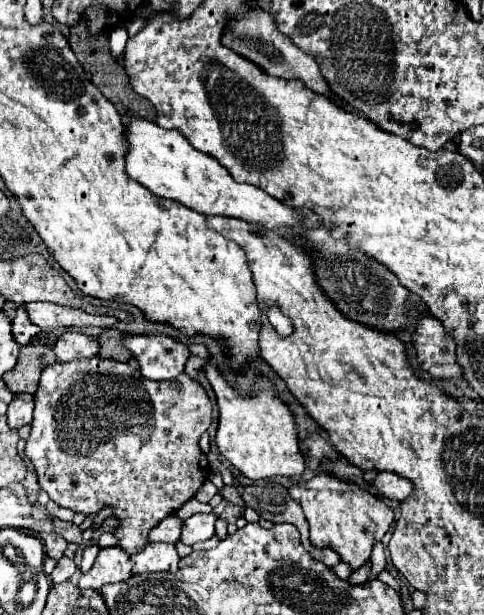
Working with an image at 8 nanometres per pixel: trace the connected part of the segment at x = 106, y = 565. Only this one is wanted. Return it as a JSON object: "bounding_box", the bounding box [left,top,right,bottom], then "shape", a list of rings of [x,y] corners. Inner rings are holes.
{"bounding_box":[78,548,132,588],"shape":[[[102,548],[90,572],[82,574],[78,586],[80,588],[102,588],[106,584],[124,582],[132,576],[130,556],[122,548]]]}

